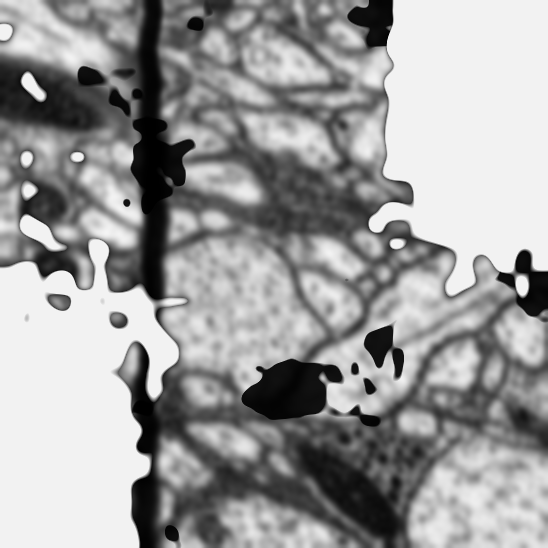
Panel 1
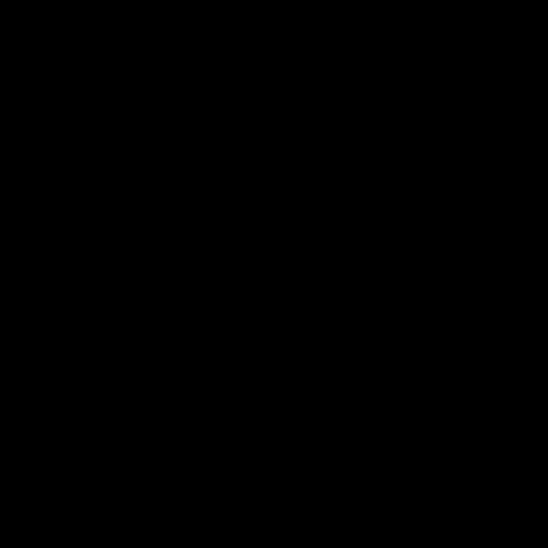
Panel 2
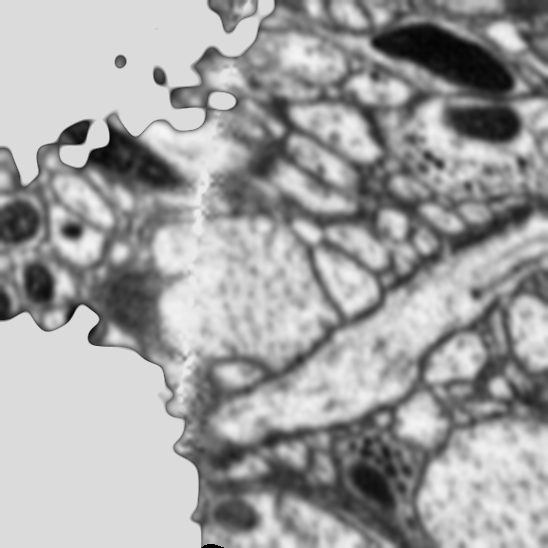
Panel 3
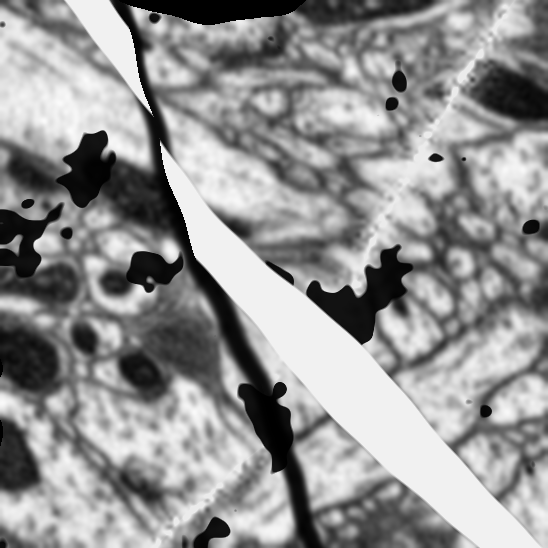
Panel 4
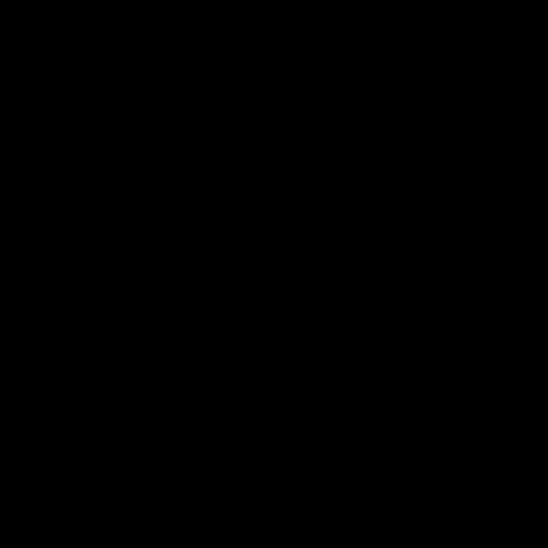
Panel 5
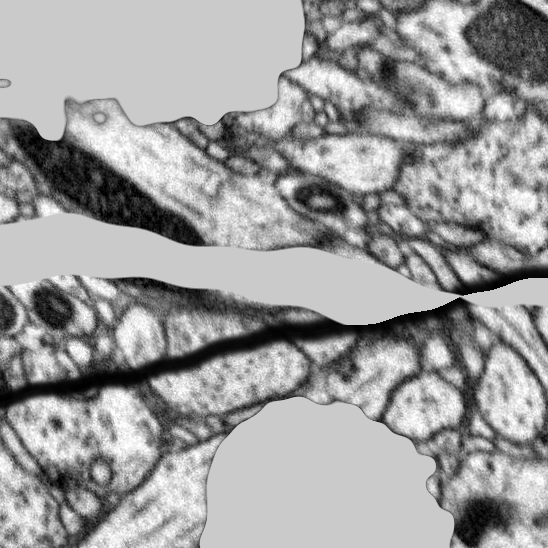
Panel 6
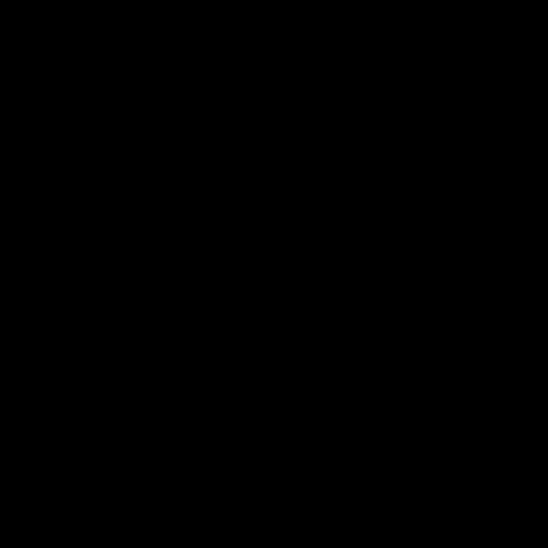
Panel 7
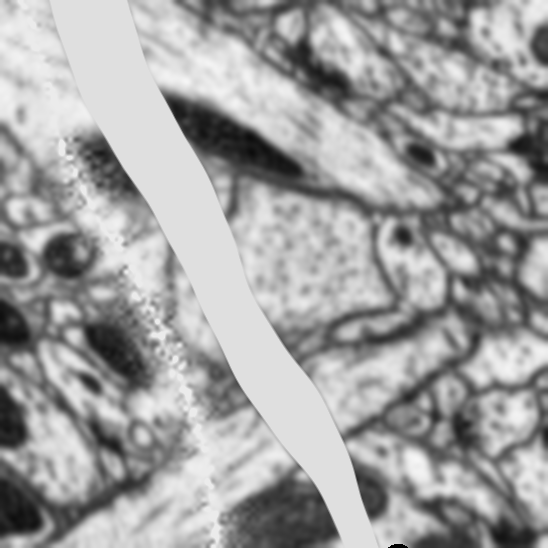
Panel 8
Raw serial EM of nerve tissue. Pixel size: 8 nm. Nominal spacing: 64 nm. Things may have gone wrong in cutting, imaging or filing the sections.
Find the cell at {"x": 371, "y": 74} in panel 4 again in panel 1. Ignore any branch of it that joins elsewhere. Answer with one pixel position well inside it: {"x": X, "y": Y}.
{"x": 342, "y": 35}

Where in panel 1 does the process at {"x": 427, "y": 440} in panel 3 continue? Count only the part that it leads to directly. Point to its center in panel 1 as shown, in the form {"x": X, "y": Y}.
{"x": 412, "y": 421}

